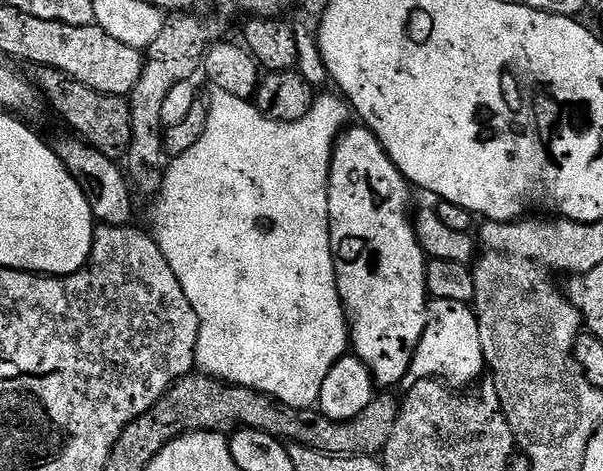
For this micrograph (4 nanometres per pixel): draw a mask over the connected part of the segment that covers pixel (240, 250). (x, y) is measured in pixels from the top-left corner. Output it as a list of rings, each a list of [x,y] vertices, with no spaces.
[[[213,89],[210,97],[207,97],[209,113],[203,135],[186,154],[172,158],[168,162],[164,170],[161,191],[152,202],[154,205],[151,235],[157,240],[159,251],[163,251],[167,263],[171,263],[171,271],[175,271],[175,279],[179,279],[183,287],[183,295],[187,295],[187,303],[195,307],[195,315],[199,319],[196,368],[204,376],[226,385],[242,385],[257,393],[265,393],[268,397],[296,409],[311,409],[320,402],[323,379],[327,379],[327,371],[335,367],[340,357],[346,356],[351,345],[349,322],[337,290],[329,234],[329,164],[338,137],[350,124],[351,109],[336,92],[333,93],[325,93],[322,97],[320,94],[314,100],[311,111],[307,111],[303,119],[287,123],[267,119],[257,110],[252,100],[244,101],[235,95],[227,95],[227,91]]]

